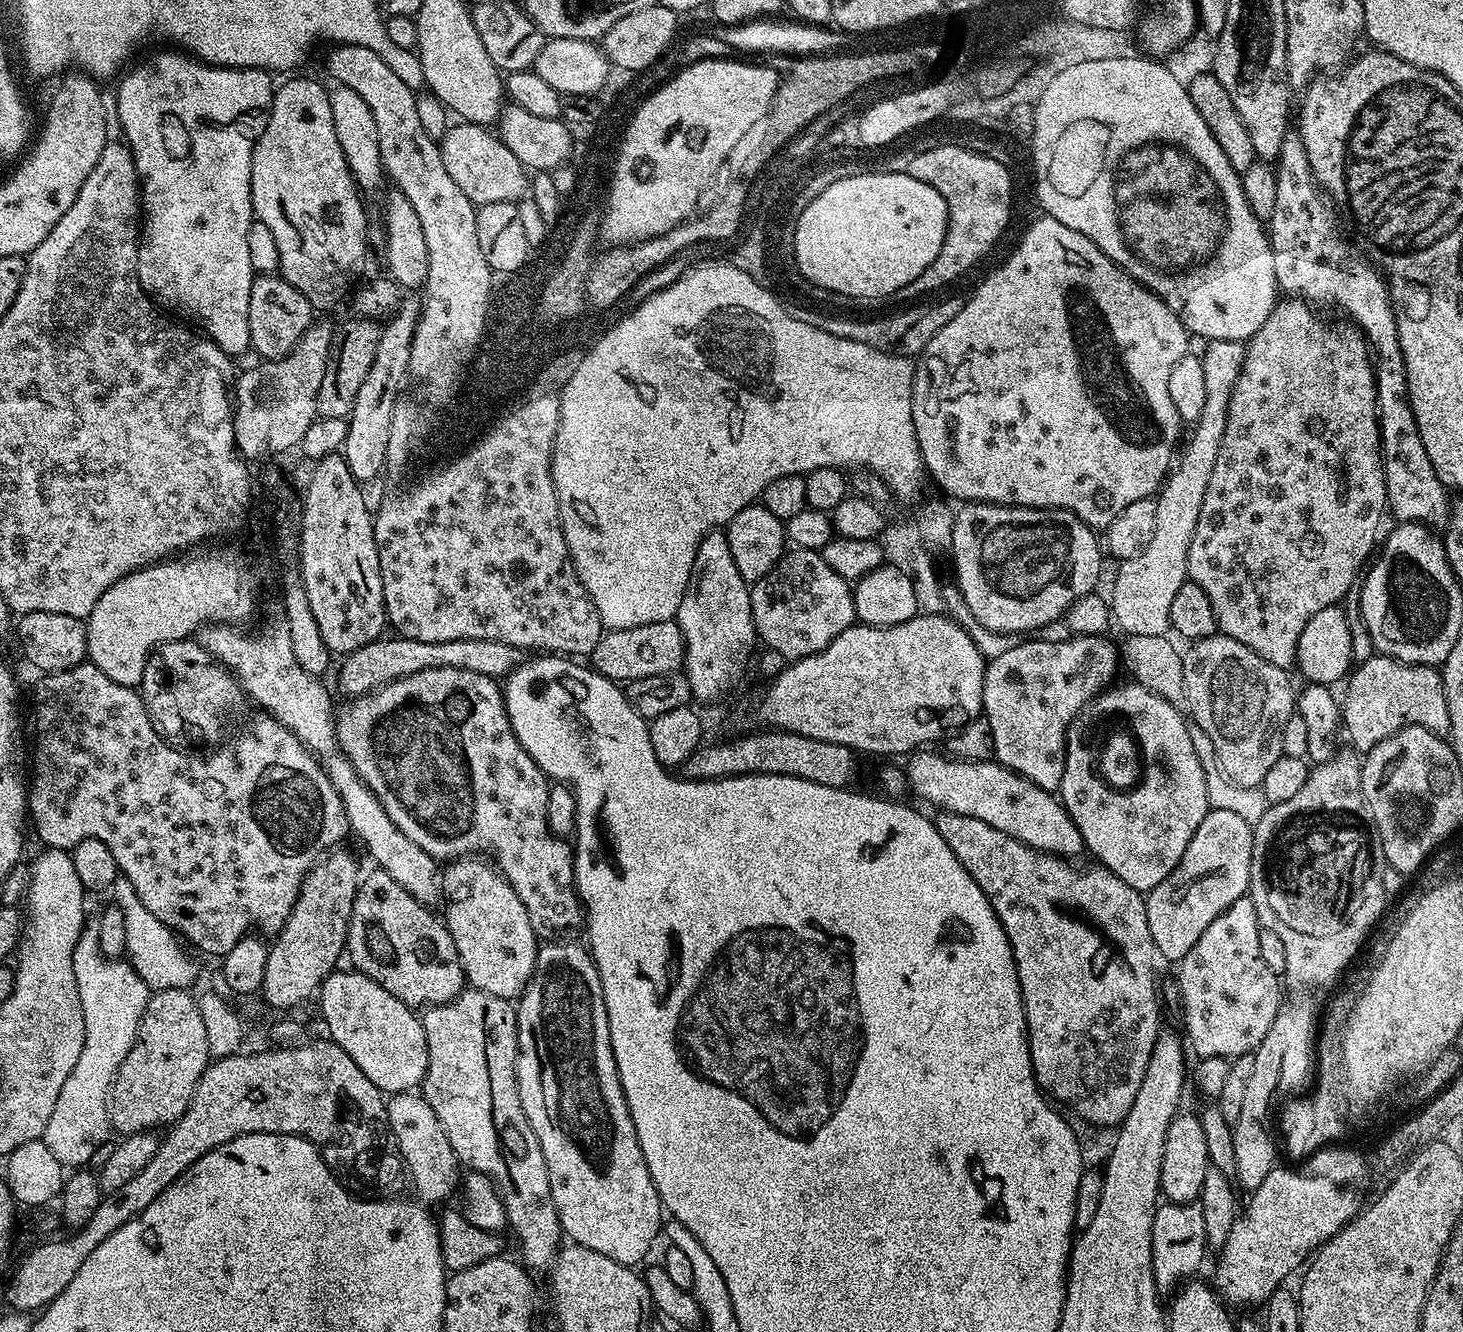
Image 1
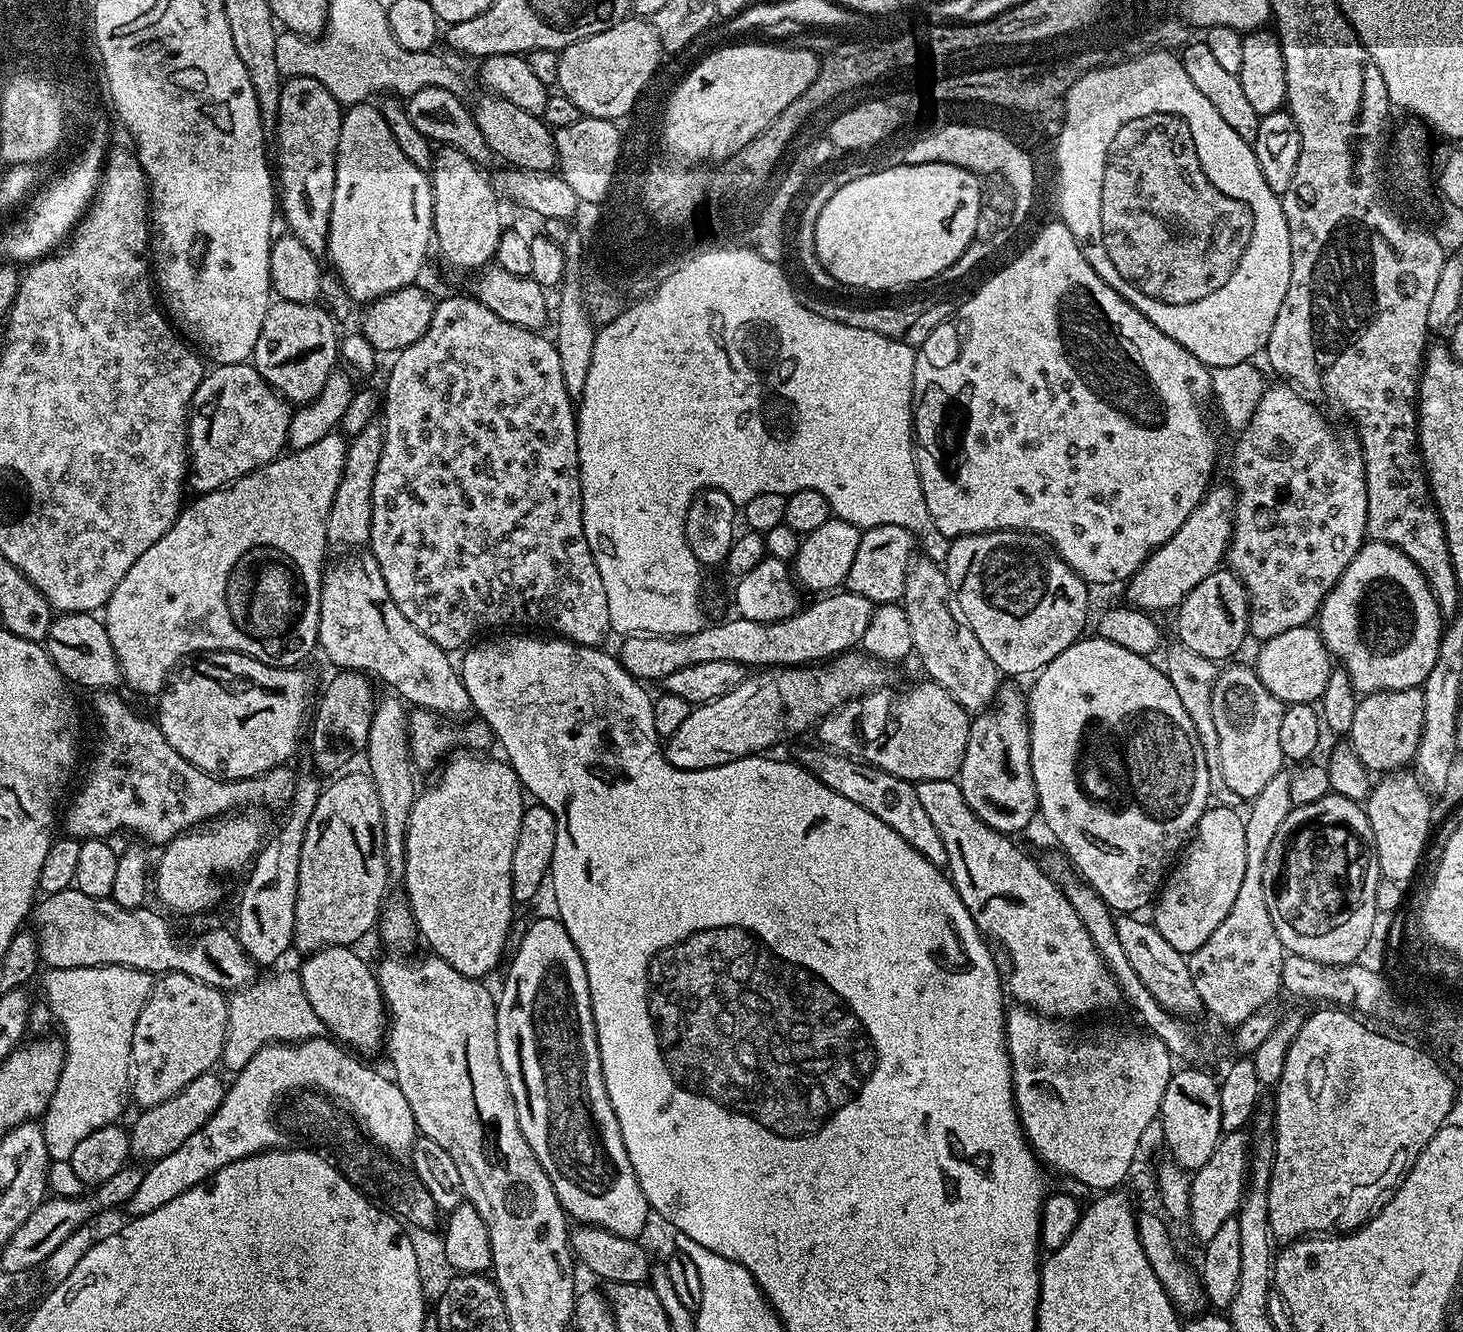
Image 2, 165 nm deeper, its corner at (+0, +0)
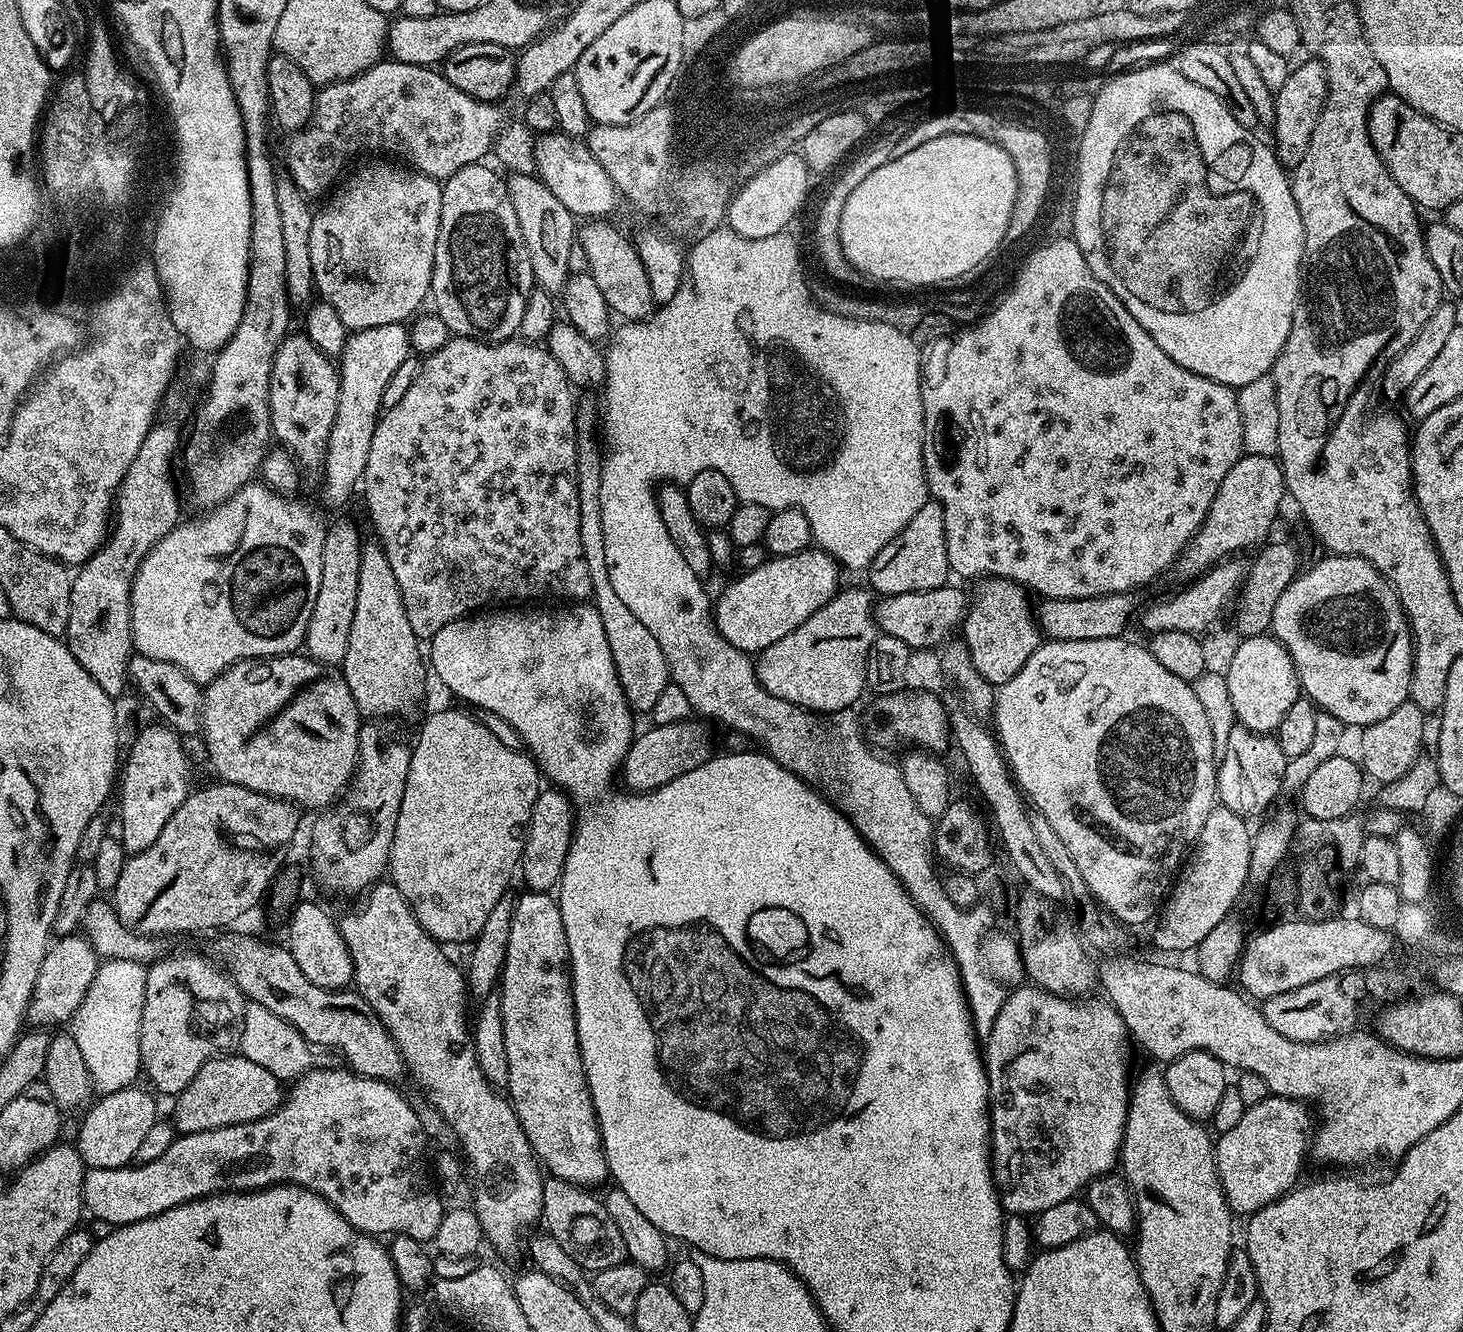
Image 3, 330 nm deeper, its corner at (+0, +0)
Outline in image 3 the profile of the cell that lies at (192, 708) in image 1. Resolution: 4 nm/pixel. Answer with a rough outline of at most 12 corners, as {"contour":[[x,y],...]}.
{"contour":[[240,660],[202,692],[225,784],[328,809],[361,714],[339,667]]}

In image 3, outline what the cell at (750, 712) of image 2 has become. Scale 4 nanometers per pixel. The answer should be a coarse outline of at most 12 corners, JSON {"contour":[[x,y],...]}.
{"contour":[[696,718],[633,739],[623,787],[652,792],[714,752]]}

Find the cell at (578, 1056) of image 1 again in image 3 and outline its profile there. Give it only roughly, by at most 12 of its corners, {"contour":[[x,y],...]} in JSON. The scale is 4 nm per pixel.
{"contour":[[555,895],[516,896],[506,1092],[541,1165],[610,1173]]}

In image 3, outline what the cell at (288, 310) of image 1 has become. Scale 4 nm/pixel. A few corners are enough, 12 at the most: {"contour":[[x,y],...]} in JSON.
{"contour":[[285,335],[268,387],[272,435],[305,473],[324,467],[337,365]]}

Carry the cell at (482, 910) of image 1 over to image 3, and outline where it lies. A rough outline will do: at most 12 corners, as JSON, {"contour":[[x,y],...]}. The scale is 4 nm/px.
{"contour":[[432,713],[387,871],[441,945],[509,891],[539,765]]}

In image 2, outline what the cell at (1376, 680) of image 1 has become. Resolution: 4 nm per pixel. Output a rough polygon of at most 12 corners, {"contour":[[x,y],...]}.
{"contour":[[1420,688],[1357,699],[1346,740],[1369,773],[1415,761]]}

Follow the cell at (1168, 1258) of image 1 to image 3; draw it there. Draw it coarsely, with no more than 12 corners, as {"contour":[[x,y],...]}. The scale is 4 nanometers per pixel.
{"contour":[[1269,1094],[1214,1144],[1233,1213],[1292,1191],[1307,1103]]}

